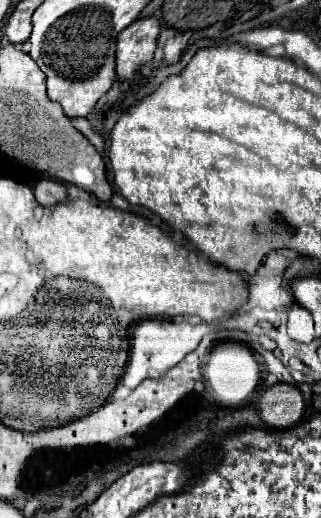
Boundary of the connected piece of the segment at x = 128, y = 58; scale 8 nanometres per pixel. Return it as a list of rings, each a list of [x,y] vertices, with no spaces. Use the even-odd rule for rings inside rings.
[[[156,17],[138,19],[118,35],[116,45],[116,73],[120,81],[132,81],[138,69],[152,61],[160,23]]]

